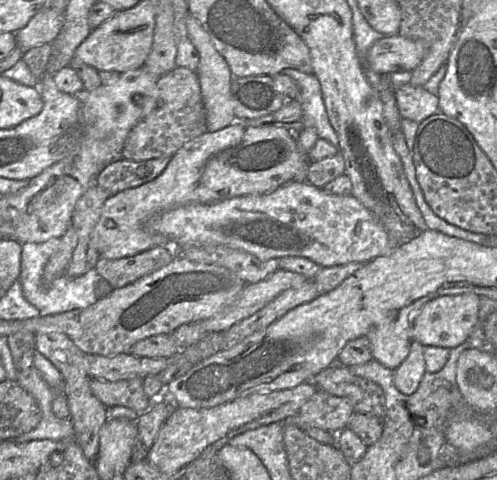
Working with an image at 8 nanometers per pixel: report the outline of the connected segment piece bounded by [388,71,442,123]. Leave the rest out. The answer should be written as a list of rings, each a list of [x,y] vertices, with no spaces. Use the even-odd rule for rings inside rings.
[[[411,71],[389,73],[388,77],[395,88],[396,102],[402,119],[421,123],[431,115],[442,113],[438,96],[410,83]]]

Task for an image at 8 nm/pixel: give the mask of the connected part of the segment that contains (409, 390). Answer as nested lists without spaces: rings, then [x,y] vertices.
[[[413,340],[408,356],[394,369],[394,384],[401,393],[411,395],[417,390],[425,373],[424,345]]]

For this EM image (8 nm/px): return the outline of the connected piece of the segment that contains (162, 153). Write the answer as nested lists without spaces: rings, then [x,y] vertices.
[[[175,67],[160,77],[149,97],[139,97],[143,117],[132,128],[124,144],[121,158],[146,161],[173,156],[185,143],[207,132],[206,113],[196,72]]]

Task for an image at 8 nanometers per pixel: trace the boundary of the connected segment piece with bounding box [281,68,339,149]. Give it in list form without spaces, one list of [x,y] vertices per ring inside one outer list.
[[[285,68],[281,73],[292,78],[299,86],[300,92],[296,100],[303,109],[302,127],[315,128],[318,138],[327,140],[339,149],[339,139],[328,119],[317,77],[293,68]]]

